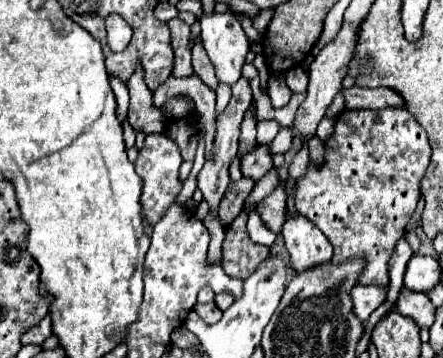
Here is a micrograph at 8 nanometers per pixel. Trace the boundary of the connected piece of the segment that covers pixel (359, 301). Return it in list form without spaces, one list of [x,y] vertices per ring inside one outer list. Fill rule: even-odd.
[[[356,286],[350,292],[352,298],[352,310],[358,316],[358,320],[366,322],[368,316],[386,300],[386,292],[382,292],[382,288],[374,288],[374,286]]]

